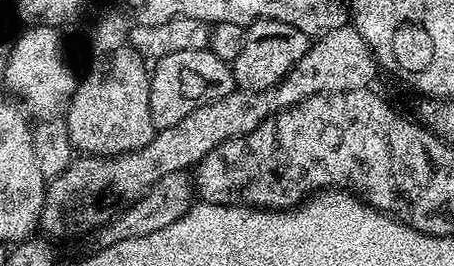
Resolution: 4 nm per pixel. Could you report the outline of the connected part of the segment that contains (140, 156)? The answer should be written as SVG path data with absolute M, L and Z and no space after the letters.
M340 24L333 30L324 30L308 45L305 56L301 56L298 64L277 84L264 90L240 90L236 88L232 90L229 96L189 112L189 116L185 116L185 120L177 120L177 124L173 124L173 128L158 131L153 136L153 140L149 140L149 144L145 144L145 148L140 150L134 150L128 154L116 154L113 158L98 158L96 154L72 157L65 170L46 183L43 211L39 217L42 233L52 234L55 238L71 238L78 230L98 231L106 226L113 217L111 194L117 201L123 202L122 204L133 203L150 186L157 184L157 180L161 180L178 170L190 171L206 154L213 152L213 148L217 148L217 144L253 132L253 128L257 128L275 114L280 114L285 108L299 106L305 99L318 94L340 94L341 92L370 87L371 81L375 78L375 70L377 71L377 63L373 52L369 48L369 44L365 44L361 35L355 31L354 26Z

